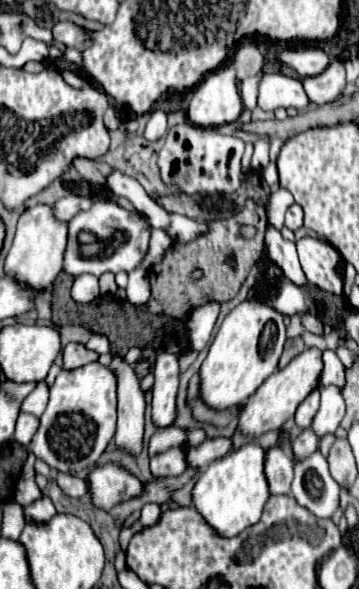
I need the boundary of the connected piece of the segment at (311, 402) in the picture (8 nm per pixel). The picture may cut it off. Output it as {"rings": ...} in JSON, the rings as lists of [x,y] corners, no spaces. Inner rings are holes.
{"rings":[[[318,391],[310,393],[310,397],[306,397],[306,401],[302,401],[302,405],[298,407],[296,411],[296,425],[302,427],[302,429],[308,429],[312,425],[312,419],[314,415],[318,413],[320,409],[320,397],[318,397]]]}

